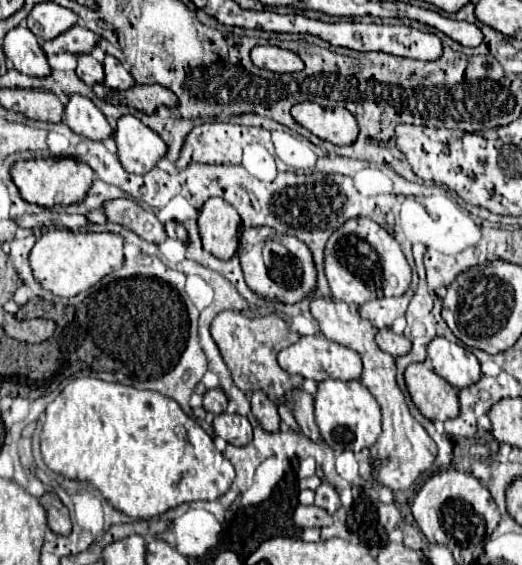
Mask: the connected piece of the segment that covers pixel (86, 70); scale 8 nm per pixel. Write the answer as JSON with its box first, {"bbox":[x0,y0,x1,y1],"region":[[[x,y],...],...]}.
{"bbox":[77,54,105,86],"region":[[[81,54],[79,56],[79,64],[77,64],[77,76],[87,84],[87,86],[95,86],[99,82],[103,82],[105,74],[103,74],[103,64],[97,62],[91,54]]]}

